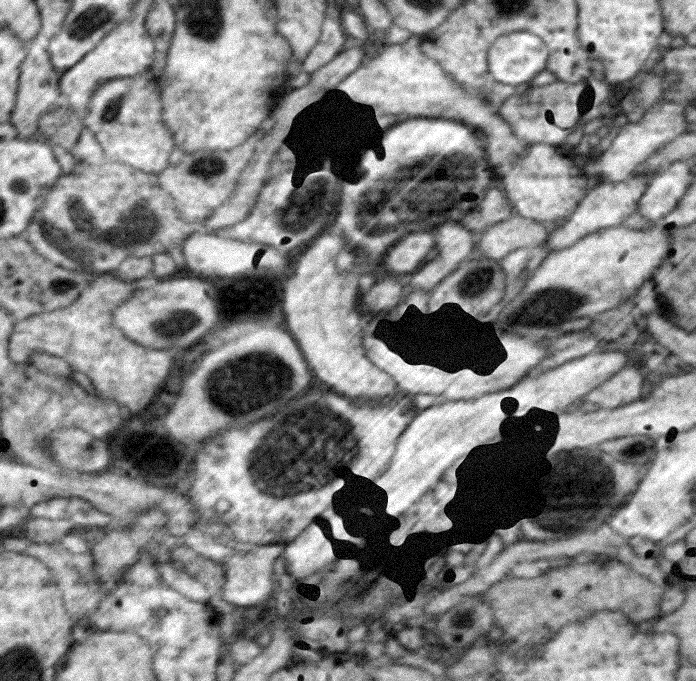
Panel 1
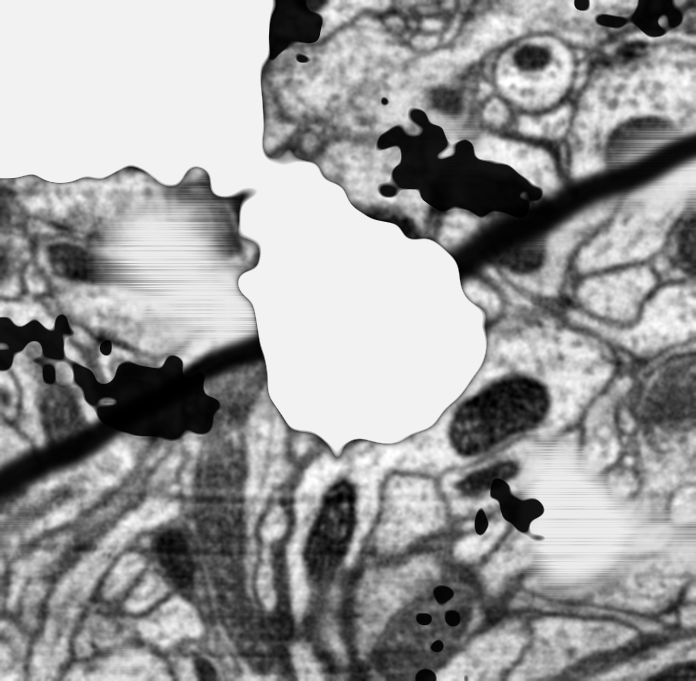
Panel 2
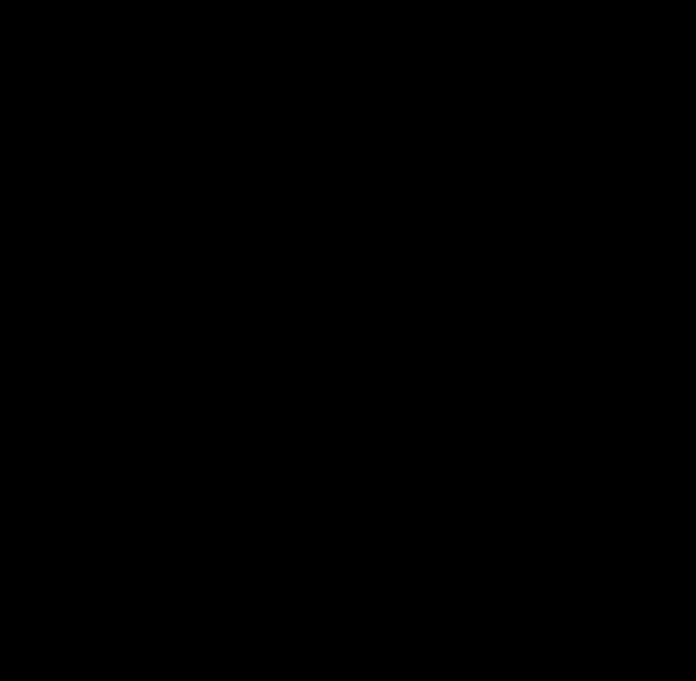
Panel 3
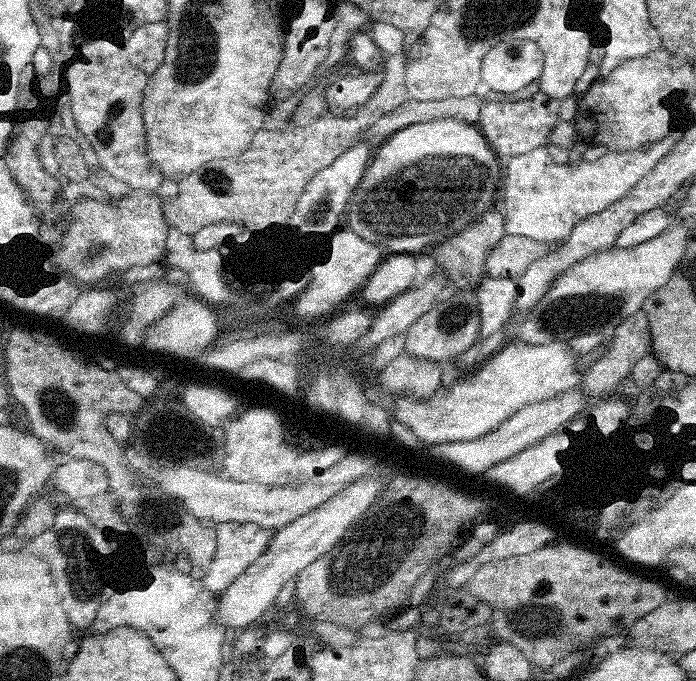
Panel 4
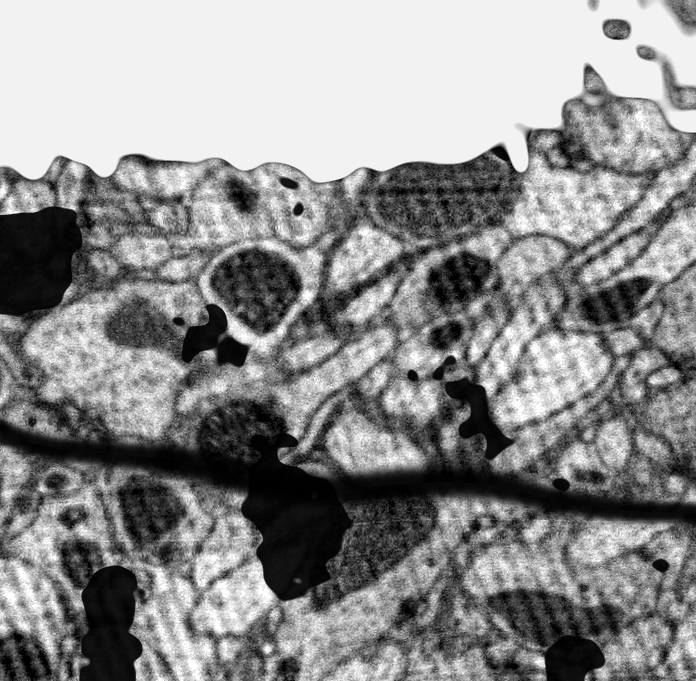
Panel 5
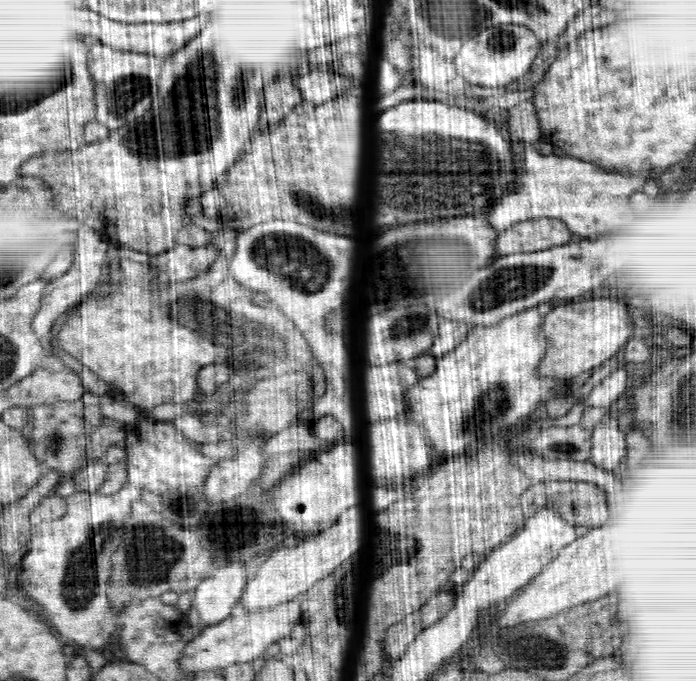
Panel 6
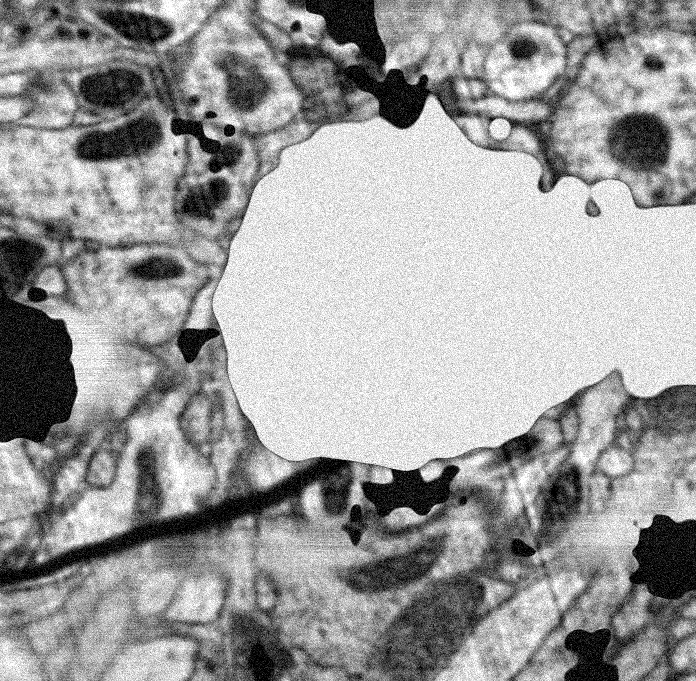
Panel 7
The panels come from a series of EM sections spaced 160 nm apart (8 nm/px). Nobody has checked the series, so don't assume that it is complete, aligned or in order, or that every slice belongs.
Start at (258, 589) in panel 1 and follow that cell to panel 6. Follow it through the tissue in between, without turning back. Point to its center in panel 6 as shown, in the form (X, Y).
(217, 598)

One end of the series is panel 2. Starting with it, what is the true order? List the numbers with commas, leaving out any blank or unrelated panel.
2, 7, 6, 5, 4, 1

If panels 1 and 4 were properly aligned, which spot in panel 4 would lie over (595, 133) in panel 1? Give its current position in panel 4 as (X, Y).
(590, 145)

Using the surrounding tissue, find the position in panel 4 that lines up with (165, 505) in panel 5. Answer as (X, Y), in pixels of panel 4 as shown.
(168, 516)

